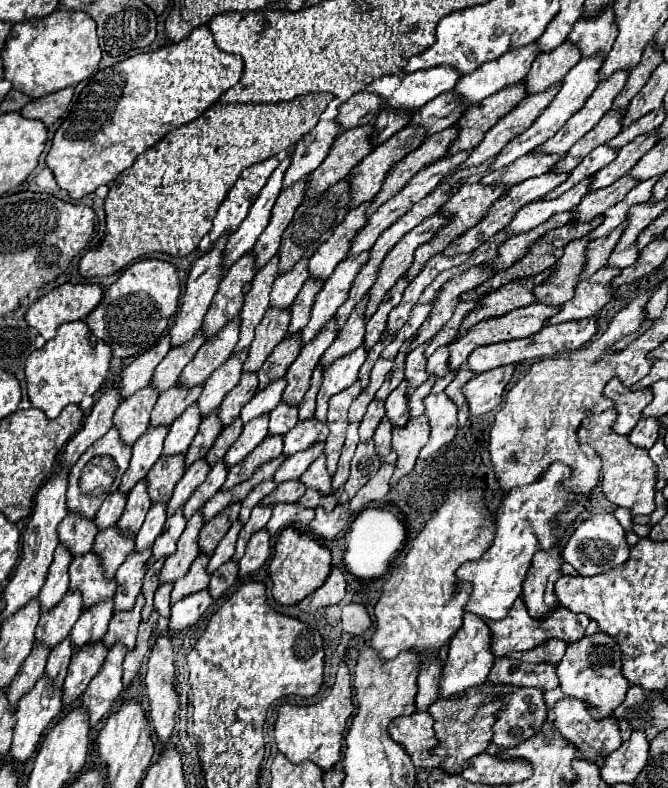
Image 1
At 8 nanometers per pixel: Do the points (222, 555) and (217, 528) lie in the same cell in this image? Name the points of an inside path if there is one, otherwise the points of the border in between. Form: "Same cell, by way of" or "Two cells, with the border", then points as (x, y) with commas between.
Two cells, with the border (211, 555), (215, 553), (216, 547), (219, 545), (219, 542), (225, 537), (225, 534), (227, 534), (229, 528), (231, 528), (231, 526), (239, 519)

